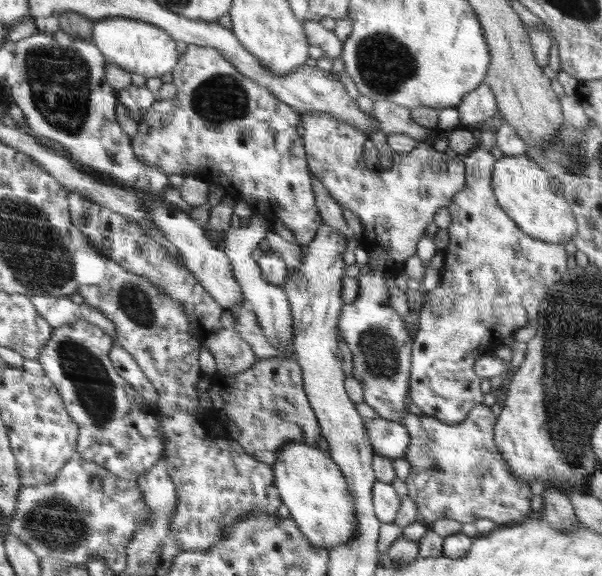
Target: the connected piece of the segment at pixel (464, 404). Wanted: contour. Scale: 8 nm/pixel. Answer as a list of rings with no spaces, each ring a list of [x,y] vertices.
[[[479,144],[462,157],[465,162],[465,185],[449,202],[451,214],[448,225],[449,243],[444,249],[443,267],[438,287],[426,292],[425,303],[419,314],[418,332],[413,336],[411,348],[410,386],[408,403],[413,403],[426,414],[456,424],[482,403],[484,393],[480,377],[473,366],[476,360],[490,355],[492,349],[503,346],[504,337],[528,324],[537,326],[537,314],[546,293],[556,285],[568,269],[568,258],[562,243],[541,241],[530,236],[500,208],[491,180],[496,158]]]

